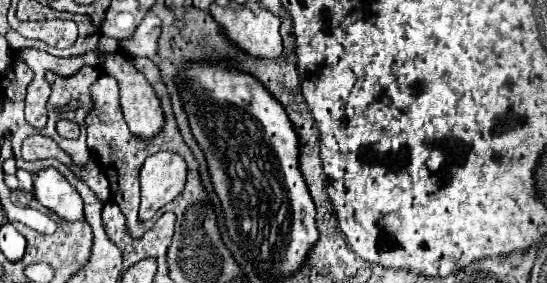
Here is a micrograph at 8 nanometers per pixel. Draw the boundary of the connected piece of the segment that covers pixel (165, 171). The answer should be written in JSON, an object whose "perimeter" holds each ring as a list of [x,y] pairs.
{"perimeter":[[[154,153],[146,158],[140,171],[140,221],[150,221],[156,211],[176,199],[184,189],[186,165],[176,153]]]}

